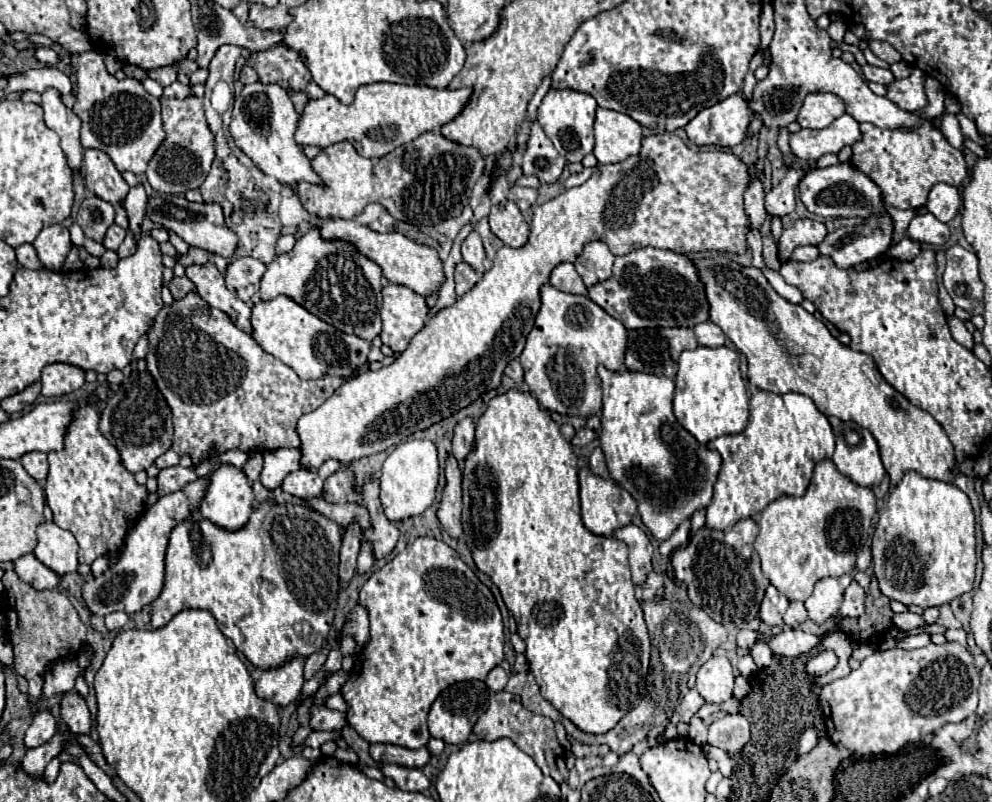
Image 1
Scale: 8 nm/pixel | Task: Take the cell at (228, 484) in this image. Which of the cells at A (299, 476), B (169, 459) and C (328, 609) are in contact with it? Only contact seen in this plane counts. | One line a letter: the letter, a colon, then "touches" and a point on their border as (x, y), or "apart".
A: apart
B: apart
C: touches (229, 528)

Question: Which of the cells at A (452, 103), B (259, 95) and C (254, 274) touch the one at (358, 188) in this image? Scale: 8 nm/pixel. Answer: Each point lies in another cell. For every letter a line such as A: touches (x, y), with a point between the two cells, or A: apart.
A: touches (354, 149)
B: touches (316, 174)
C: apart

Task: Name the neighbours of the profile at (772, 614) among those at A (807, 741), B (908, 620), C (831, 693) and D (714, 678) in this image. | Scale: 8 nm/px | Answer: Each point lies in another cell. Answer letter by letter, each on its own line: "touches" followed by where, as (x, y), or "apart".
A: apart
B: apart
C: apart
D: apart

